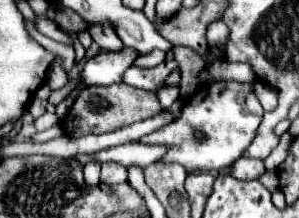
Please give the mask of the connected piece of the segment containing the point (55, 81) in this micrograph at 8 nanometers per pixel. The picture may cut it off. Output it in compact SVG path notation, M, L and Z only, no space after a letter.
M54 56L54 62L50 64L48 68L48 74L46 74L46 84L52 88L52 90L58 90L62 88L64 84L68 82L68 76L62 68L62 58L60 56Z

